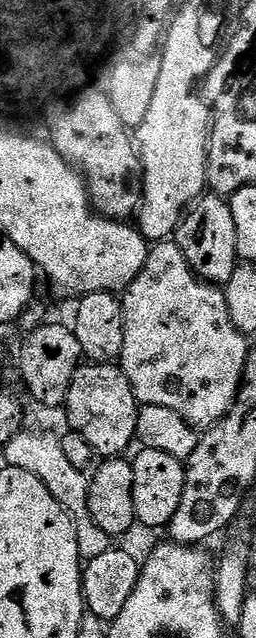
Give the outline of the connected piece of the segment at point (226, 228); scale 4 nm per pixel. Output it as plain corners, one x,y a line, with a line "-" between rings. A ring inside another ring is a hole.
215,192
205,193
192,203
185,213
174,240
182,248
193,270
206,282
226,284
234,276
234,268
240,262
238,256
238,224
227,197

